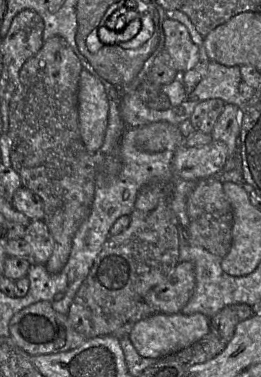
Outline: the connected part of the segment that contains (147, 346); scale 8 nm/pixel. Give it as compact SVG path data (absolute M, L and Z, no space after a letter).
M181 312L175 314L156 313L131 325L128 338L140 356L159 360L203 338L210 332L209 321L208 317L199 312L191 315Z

